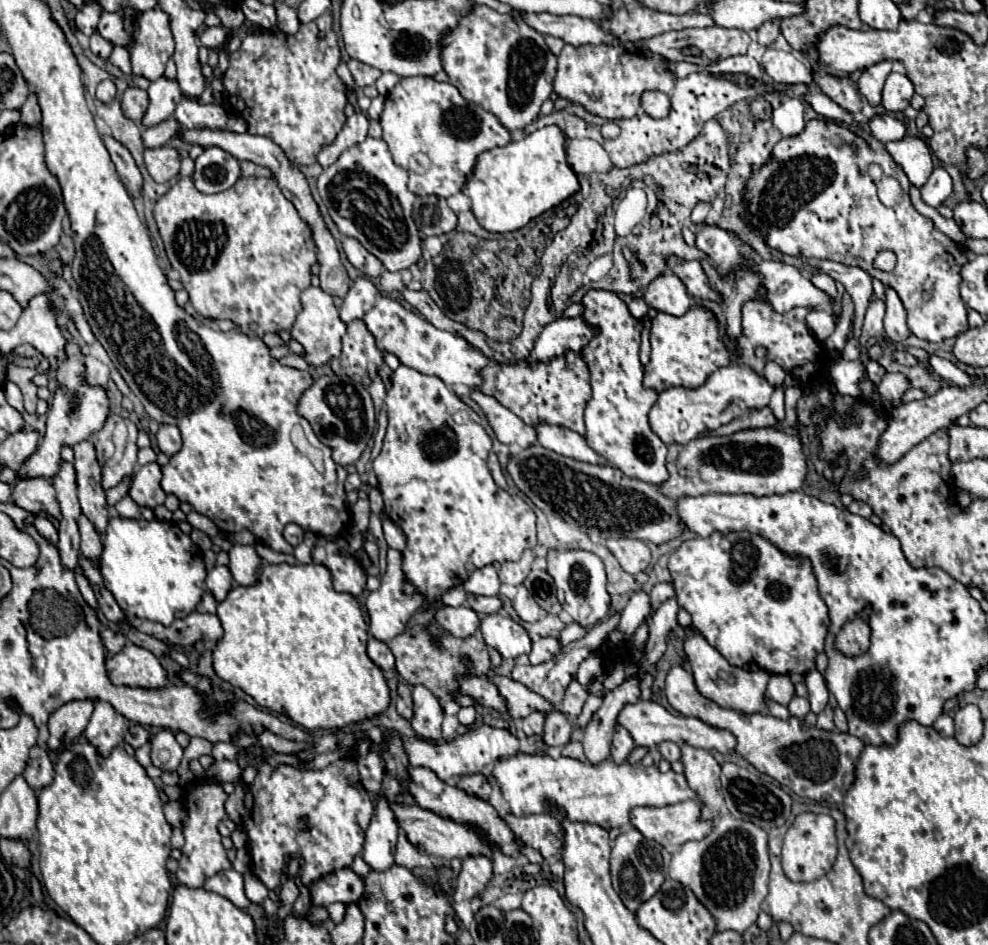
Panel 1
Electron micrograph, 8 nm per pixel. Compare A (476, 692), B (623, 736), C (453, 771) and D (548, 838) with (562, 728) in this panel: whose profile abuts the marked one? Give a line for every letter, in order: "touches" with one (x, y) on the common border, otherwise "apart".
A: apart
B: apart
C: touches (543, 741)
D: apart

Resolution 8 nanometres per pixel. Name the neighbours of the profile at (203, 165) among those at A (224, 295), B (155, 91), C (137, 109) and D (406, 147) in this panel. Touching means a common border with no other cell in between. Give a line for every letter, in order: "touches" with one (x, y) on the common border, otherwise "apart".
A: touches (212, 193)
B: apart
C: apart
D: apart

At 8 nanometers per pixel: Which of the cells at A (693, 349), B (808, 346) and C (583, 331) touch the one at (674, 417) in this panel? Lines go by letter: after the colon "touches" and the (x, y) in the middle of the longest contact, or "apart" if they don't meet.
A: touches (700, 384)
B: touches (754, 370)
C: apart

